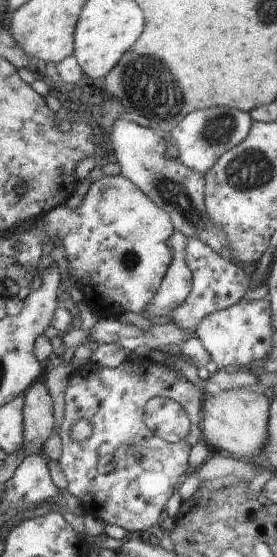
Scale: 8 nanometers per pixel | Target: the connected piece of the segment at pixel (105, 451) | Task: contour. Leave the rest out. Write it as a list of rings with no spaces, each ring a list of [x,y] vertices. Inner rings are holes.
[[[128,358],[114,368],[101,367],[90,360],[83,367],[75,370],[68,377],[64,416],[57,432],[62,442],[62,454],[58,464],[68,481],[68,492],[80,500],[84,511],[101,518],[106,524],[122,526],[126,532],[134,532],[134,530],[144,532],[158,523],[162,510],[165,510],[164,505],[175,492],[176,483],[189,467],[188,455],[192,446],[202,438],[201,399],[204,393],[202,388],[195,386],[168,365],[154,362],[150,358],[142,358],[142,360]],[[154,397],[176,400],[187,412],[191,427],[186,438],[169,443],[146,426],[143,419],[144,405]],[[80,419],[88,420],[94,426],[94,430],[90,438],[82,442],[74,442],[70,438],[70,427]]]

